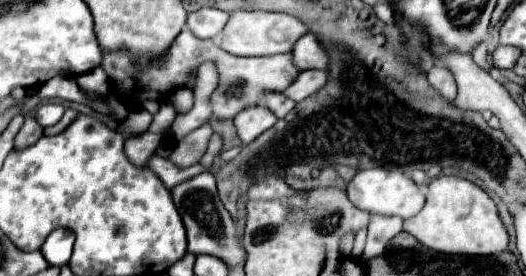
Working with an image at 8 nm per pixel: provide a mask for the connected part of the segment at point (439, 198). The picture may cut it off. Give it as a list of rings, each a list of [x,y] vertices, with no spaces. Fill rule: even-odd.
[[[462,177],[432,179],[424,209],[416,217],[404,221],[404,231],[414,235],[422,245],[442,253],[494,255],[508,249],[508,231],[496,211],[494,201],[478,185]]]

